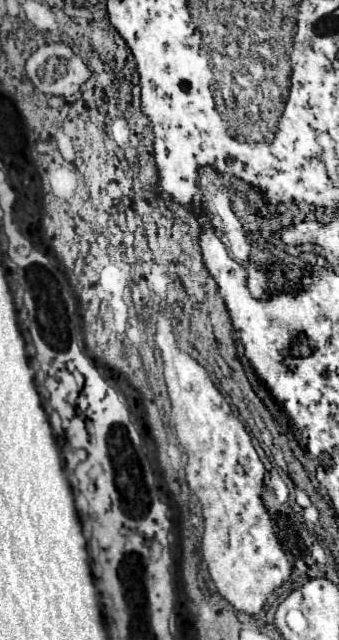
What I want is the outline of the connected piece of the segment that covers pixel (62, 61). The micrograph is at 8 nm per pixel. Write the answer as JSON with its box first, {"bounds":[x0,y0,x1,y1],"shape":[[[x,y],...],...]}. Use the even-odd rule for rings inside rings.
{"bounds":[25,42,93,96],"shape":[[[65,42],[37,48],[27,60],[25,72],[39,92],[53,96],[71,96],[93,76],[93,70]]]}

